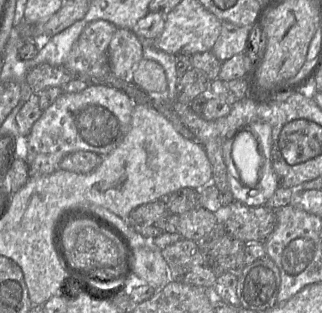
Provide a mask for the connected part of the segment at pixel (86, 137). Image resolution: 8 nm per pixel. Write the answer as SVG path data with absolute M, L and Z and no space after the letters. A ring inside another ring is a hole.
M90 84L78 93L63 93L44 110L27 137L26 163L31 175L49 175L60 169L61 160L76 151L108 155L128 134L134 102L121 90Z

